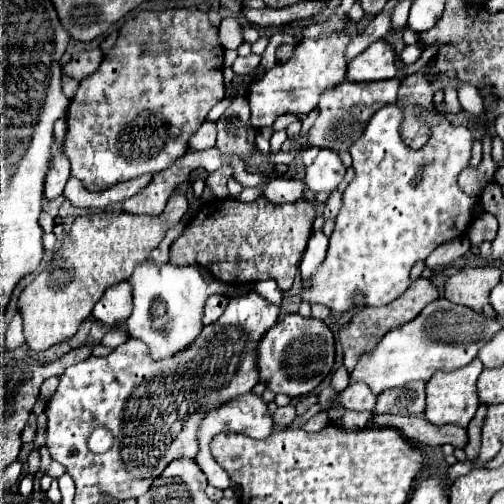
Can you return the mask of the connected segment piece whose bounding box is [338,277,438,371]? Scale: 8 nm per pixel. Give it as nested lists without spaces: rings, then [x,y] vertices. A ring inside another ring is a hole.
[[[418,279],[414,281],[398,299],[394,299],[392,303],[388,305],[382,305],[382,307],[362,307],[354,313],[354,317],[350,319],[350,323],[342,325],[340,331],[338,331],[338,337],[340,337],[340,343],[342,343],[342,349],[344,349],[344,365],[348,371],[352,371],[352,367],[356,365],[356,359],[360,355],[360,351],[370,351],[374,345],[376,345],[376,339],[380,339],[384,333],[388,333],[390,329],[394,327],[400,327],[408,321],[412,321],[428,303],[432,303],[434,299],[438,297],[438,291],[436,287],[428,281],[428,279]]]

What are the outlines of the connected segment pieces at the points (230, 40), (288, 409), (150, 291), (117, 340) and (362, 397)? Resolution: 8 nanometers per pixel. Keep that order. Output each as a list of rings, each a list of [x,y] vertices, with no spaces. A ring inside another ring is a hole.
[[[222,19],[220,23],[220,41],[222,41],[222,47],[226,49],[238,49],[240,43],[244,41],[242,37],[242,25],[238,23],[238,19]]]
[[[286,405],[286,407],[278,407],[278,409],[276,409],[276,413],[272,415],[272,419],[274,419],[274,425],[278,425],[278,427],[286,427],[286,425],[290,425],[294,417],[296,417],[294,405]]]
[[[154,261],[138,263],[128,283],[132,285],[134,293],[134,309],[126,321],[128,331],[132,337],[142,339],[152,349],[152,357],[174,355],[176,351],[182,351],[188,343],[192,343],[202,327],[200,319],[204,299],[212,294],[227,296],[231,286],[218,280],[204,281],[196,265],[158,265]]]
[[[112,329],[103,337],[100,344],[106,347],[115,348],[126,342],[128,338],[129,335],[127,333],[118,331],[117,329]]]
[[[354,383],[348,385],[332,405],[336,403],[342,403],[346,409],[354,411],[372,411],[376,407],[376,395],[368,387],[364,387],[364,383]]]

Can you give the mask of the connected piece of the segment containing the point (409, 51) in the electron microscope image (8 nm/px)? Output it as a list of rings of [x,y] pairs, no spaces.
[[[408,45],[408,47],[404,47],[404,51],[400,53],[400,59],[402,59],[406,65],[412,65],[412,63],[416,63],[416,61],[422,57],[422,51],[424,51],[422,45]]]

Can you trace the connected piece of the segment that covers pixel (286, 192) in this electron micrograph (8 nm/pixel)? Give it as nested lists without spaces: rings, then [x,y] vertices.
[[[272,179],[268,181],[268,185],[264,187],[264,197],[270,203],[294,203],[302,197],[304,193],[304,185],[302,181],[294,181],[294,179]]]

